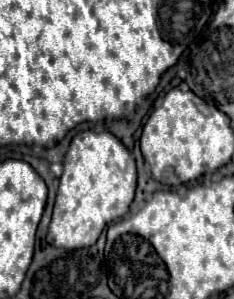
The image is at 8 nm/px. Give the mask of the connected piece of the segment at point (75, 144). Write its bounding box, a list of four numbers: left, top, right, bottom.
[46,132,136,250]

